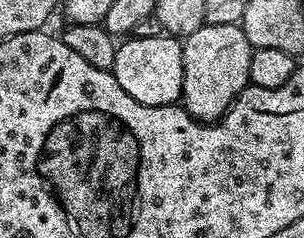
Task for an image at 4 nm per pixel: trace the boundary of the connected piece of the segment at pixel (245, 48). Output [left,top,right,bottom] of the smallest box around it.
[181,24,253,122]

